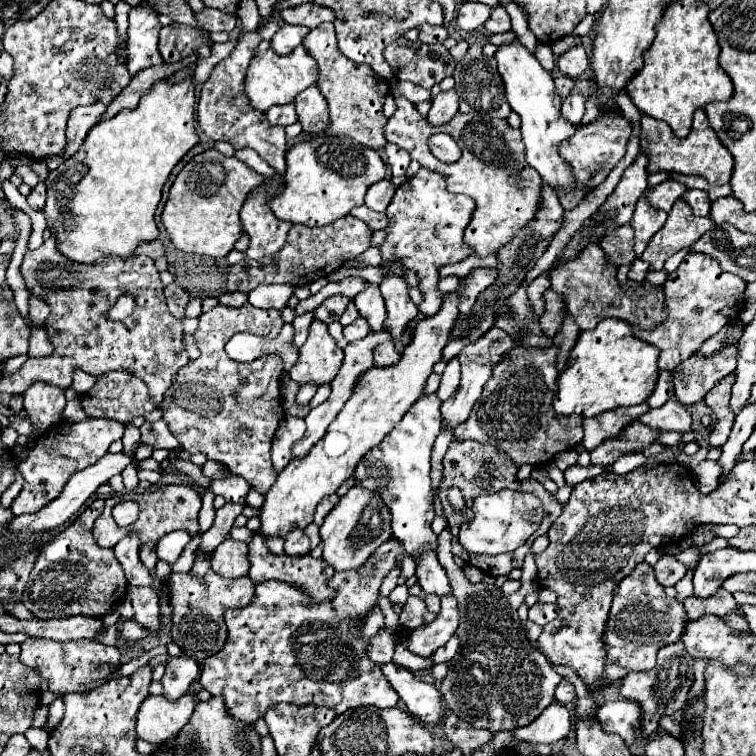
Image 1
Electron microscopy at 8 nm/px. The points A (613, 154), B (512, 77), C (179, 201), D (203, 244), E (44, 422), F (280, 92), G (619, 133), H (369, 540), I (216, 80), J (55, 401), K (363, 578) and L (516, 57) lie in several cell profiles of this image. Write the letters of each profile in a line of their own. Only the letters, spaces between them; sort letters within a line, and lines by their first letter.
A G
B L
C D
E J
F
H
I
K

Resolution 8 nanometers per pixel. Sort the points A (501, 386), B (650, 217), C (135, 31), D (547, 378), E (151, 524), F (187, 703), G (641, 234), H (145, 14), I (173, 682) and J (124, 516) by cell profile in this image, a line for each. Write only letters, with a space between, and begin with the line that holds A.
A D
B G
C H
E
F
I
J

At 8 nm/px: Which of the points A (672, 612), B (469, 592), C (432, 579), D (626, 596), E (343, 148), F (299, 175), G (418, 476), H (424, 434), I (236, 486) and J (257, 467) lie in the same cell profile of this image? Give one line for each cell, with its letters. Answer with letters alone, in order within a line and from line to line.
A D
B
C
E F
G H
I
J

